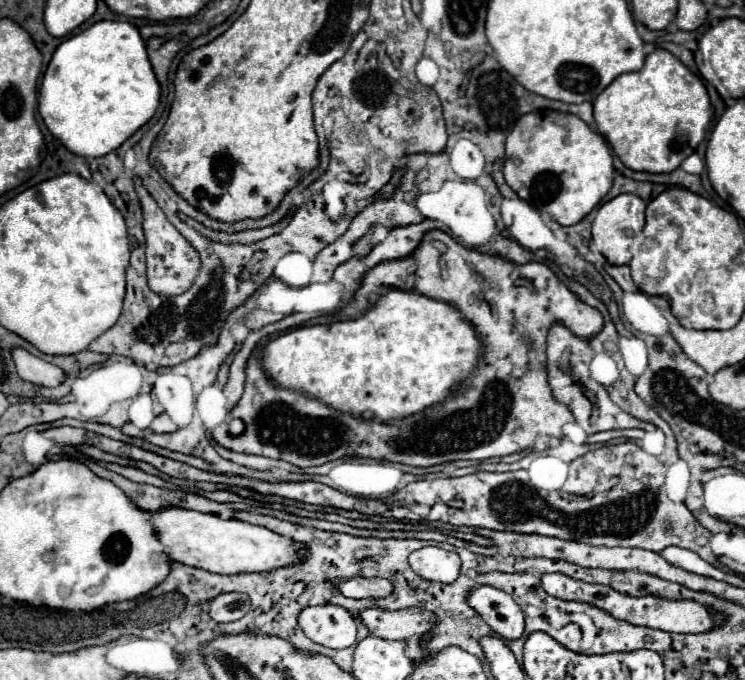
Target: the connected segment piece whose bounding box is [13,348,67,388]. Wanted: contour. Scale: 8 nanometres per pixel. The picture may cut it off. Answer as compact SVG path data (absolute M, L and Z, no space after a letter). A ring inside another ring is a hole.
M13 348L13 360L17 366L19 378L23 378L25 382L31 382L35 386L53 388L53 386L59 386L67 378L63 368L45 362L23 348Z

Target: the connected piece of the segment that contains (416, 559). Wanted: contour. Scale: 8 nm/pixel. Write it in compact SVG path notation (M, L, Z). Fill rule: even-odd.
M437 546L415 550L409 556L409 564L415 570L415 574L419 574L421 578L431 582L443 582L443 584L455 582L461 572L459 554L437 548Z

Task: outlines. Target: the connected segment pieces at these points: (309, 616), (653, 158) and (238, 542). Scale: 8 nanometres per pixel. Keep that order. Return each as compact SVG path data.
M315 606L299 614L305 636L327 648L347 648L353 644L357 626L353 616L341 606Z
M657 48L637 72L617 76L593 102L593 116L619 160L637 172L673 172L695 152L711 122L705 84L679 58Z
M161 508L151 512L151 522L159 532L161 544L169 548L171 560L215 574L271 572L309 558L309 548L305 548L305 544L289 536L281 536L265 526L247 524L235 518L223 520L215 514L203 514L185 508Z

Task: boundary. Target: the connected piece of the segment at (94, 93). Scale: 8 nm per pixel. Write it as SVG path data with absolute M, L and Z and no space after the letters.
M101 20L61 42L43 74L39 112L49 132L73 154L105 156L135 134L159 106L159 82L139 30L131 22Z

